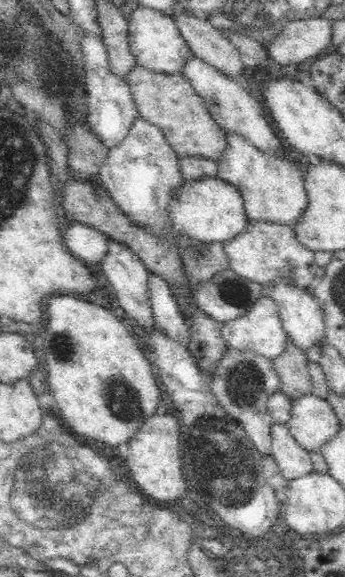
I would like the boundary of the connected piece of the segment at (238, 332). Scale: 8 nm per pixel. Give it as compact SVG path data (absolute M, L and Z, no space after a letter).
M257 298L257 302L239 318L221 322L221 336L225 338L225 346L239 350L239 352L255 352L265 358L275 360L279 354L285 352L287 346L287 332L279 318L279 306L271 298Z

